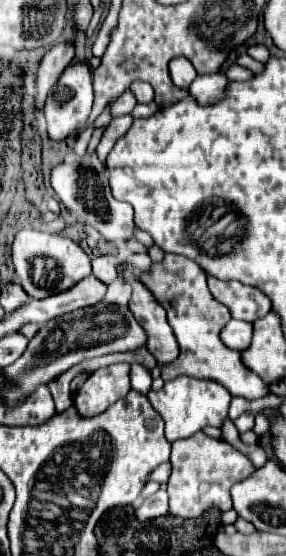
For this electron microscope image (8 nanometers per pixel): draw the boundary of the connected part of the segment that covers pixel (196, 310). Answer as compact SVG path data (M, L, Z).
M167 253L161 263L153 263L151 273L141 273L147 289L159 299L167 311L169 325L179 343L179 359L161 365L161 379L171 381L177 375L191 375L199 379L213 379L229 389L231 395L241 395L245 399L259 399L269 393L269 387L241 365L241 353L225 347L219 339L219 331L231 321L231 311L213 299L207 289L207 273L189 257Z

